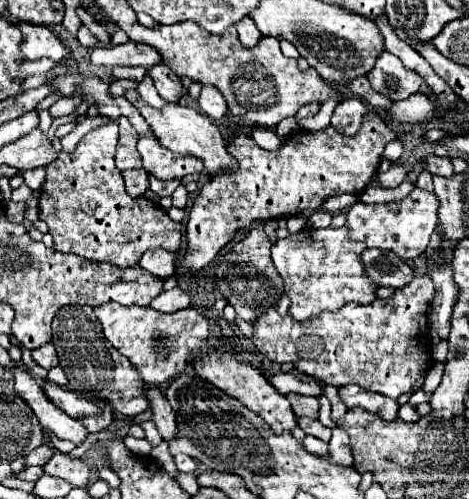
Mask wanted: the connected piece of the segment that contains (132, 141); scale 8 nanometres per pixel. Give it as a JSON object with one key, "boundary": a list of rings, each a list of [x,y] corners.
{"boundary":[[[117,117],[117,125],[119,125],[119,143],[117,143],[117,155],[115,155],[117,169],[119,171],[141,169],[143,161],[137,151],[137,141],[139,141],[137,131],[131,127],[127,117]]]}

